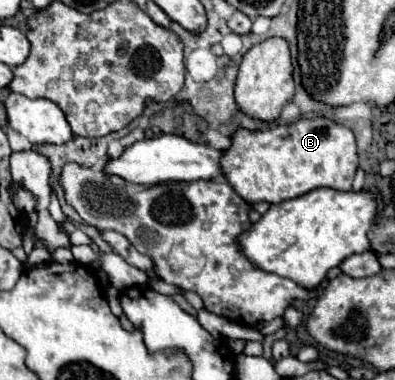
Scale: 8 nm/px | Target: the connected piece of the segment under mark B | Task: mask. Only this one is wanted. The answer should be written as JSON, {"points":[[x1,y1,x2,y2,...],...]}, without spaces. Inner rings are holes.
{"points":[[313,117,295,123,279,123,269,129,237,129,231,145,221,153,221,169,229,185,247,203,281,203,305,195,317,187,349,191,359,167,355,133,329,119]]}

